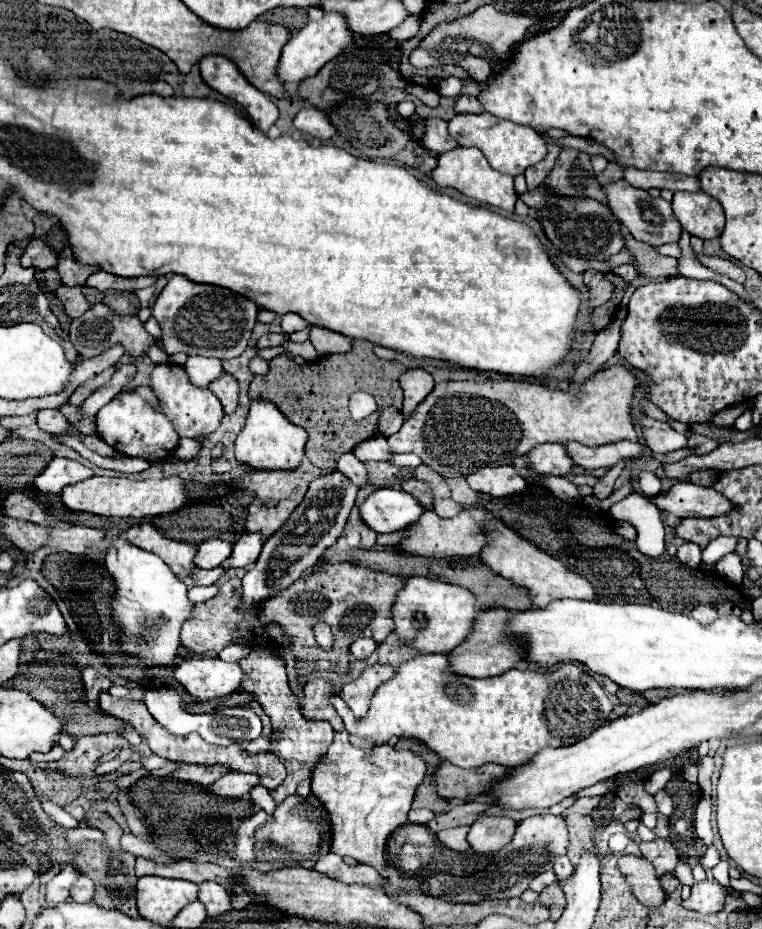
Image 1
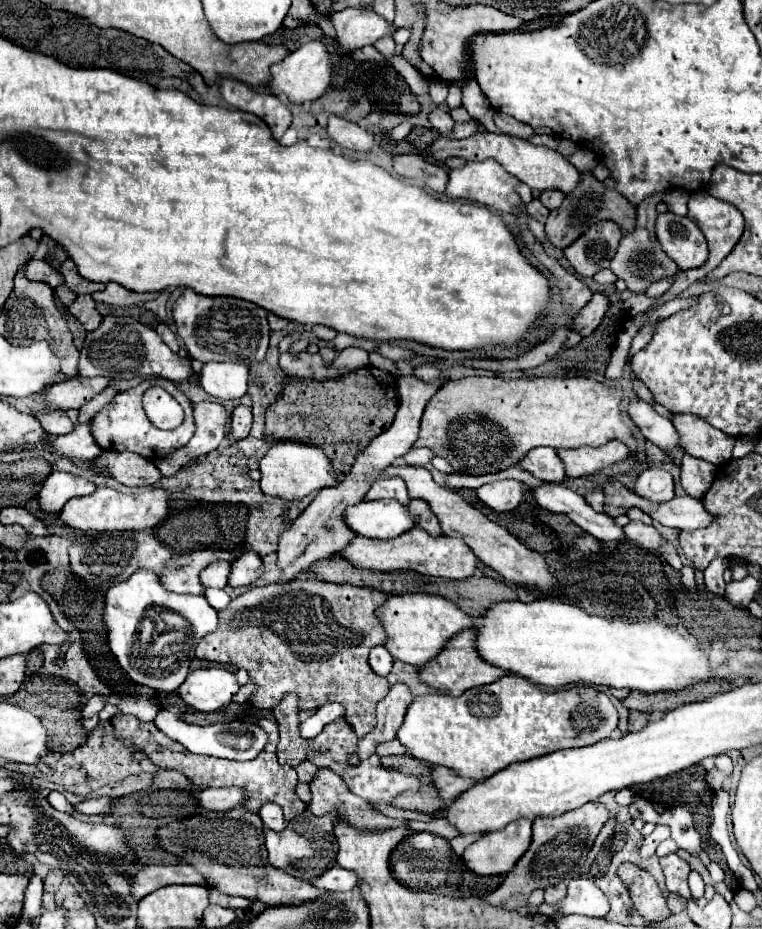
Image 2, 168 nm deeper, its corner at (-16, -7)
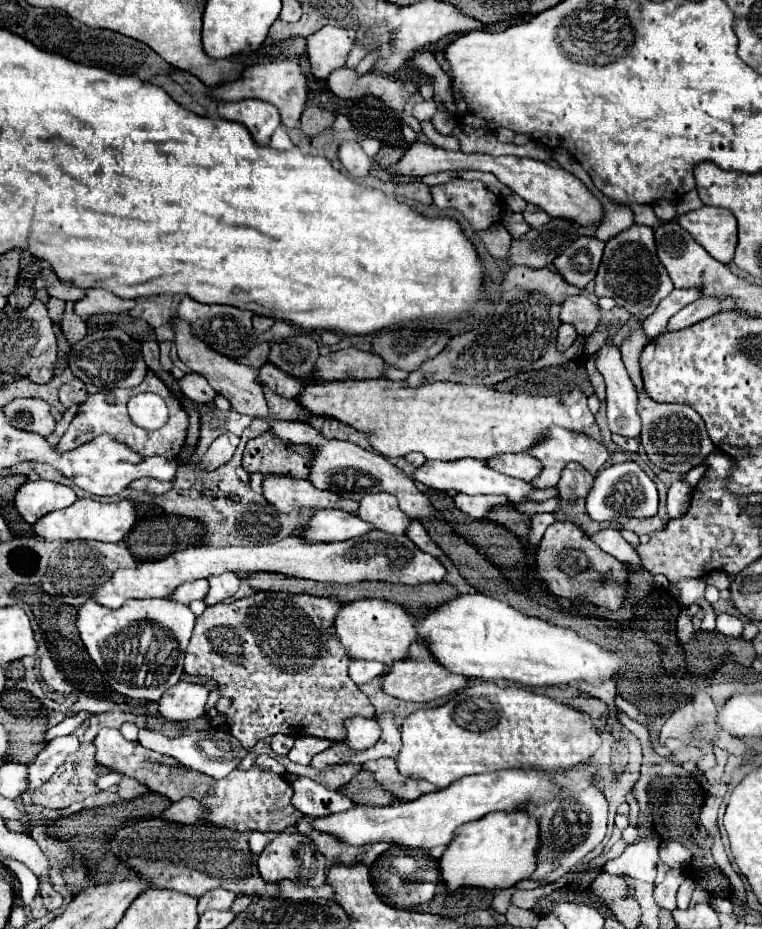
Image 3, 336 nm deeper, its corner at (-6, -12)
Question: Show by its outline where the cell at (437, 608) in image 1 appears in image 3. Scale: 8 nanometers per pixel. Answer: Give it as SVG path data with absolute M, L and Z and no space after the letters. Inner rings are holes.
M356 600L350 602L336 616L336 634L342 646L354 660L376 660L386 666L406 660L410 654L410 644L420 640L418 618L406 608L386 600Z

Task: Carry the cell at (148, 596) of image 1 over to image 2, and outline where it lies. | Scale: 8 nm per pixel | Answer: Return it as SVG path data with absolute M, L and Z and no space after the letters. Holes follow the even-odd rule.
M140 569L136 571L130 579L114 585L108 589L106 597L104 597L104 625L108 631L108 647L112 651L112 655L116 657L118 665L128 673L128 677L134 683L152 687L156 691L166 691L166 693L174 693L186 679L186 675L190 673L190 661L194 659L194 647L196 643L208 633L214 631L218 625L218 613L216 609L212 609L206 601L204 595L178 595L178 593L170 593L166 591L160 581L158 575L154 571L148 569ZM162 615L178 615L184 619L184 623L180 621L180 629L170 629L168 625L164 625ZM146 617L156 617L152 619L152 631L150 635L146 635L146 631L142 633L142 625Z

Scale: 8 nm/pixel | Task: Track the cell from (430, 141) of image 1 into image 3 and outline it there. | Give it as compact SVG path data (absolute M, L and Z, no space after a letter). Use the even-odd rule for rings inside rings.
M424 100L424 102L420 102L420 104L414 106L412 116L414 116L418 122L428 122L428 120L432 120L434 112L436 112L436 104L434 104L432 100Z

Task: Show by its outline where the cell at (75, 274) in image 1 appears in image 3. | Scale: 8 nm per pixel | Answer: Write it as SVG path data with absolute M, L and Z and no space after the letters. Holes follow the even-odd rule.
M48 270L48 274L40 274L34 284L32 284L34 290L38 288L46 288L50 296L54 298L60 298L60 300L82 300L86 296L86 292L82 288L76 288L76 286L70 286L70 284L64 284L58 280L58 276L54 276L52 270Z

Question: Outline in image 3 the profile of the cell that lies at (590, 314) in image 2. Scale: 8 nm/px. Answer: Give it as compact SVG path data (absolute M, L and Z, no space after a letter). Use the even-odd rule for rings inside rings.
M562 324L560 330L558 330L558 350L560 350L560 352L568 350L568 348L574 344L576 338L578 338L576 328L574 328L572 324Z

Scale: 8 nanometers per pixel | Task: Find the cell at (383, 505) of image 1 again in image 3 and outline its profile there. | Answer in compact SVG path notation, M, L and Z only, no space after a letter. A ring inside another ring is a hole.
M318 510L314 520L310 520L310 532L304 532L302 538L310 542L338 542L364 536L372 530L376 530L374 524L356 514L344 510Z

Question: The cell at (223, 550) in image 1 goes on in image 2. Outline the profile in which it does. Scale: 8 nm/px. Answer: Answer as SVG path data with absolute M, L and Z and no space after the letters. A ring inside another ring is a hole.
M216 561L216 563L210 563L202 573L200 573L200 583L208 589L208 587L214 587L214 589L224 589L226 583L228 583L228 575L230 575L230 563L226 561Z

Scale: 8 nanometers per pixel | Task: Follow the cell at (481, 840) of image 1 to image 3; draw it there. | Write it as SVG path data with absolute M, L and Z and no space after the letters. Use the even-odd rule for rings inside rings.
M492 812L458 832L458 840L440 858L440 872L450 890L462 886L508 888L534 872L534 848L538 848L538 826L526 812Z

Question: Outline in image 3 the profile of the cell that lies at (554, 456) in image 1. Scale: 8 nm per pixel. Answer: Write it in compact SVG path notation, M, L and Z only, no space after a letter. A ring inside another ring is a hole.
M510 454L510 456L496 456L488 460L488 464L506 474L520 480L534 480L542 472L542 462L530 454Z

